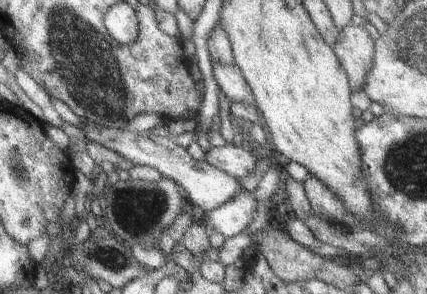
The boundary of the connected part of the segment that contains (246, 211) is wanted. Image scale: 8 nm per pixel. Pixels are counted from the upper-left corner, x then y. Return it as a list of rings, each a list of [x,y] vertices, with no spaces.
[[[246,190],[238,191],[232,199],[206,211],[202,224],[203,227],[210,226],[224,239],[228,239],[248,226],[254,215],[254,209],[256,209],[256,203],[252,193]]]

